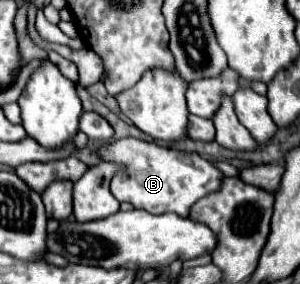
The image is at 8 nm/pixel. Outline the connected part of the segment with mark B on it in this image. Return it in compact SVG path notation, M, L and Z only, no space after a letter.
M123 138L111 142L101 148L101 156L107 162L117 162L125 166L111 180L111 194L119 202L131 202L135 208L145 210L149 214L175 212L179 216L187 216L189 208L197 200L221 190L225 178L225 174L217 166L213 166L209 160L201 158L195 152L181 152L137 138Z

